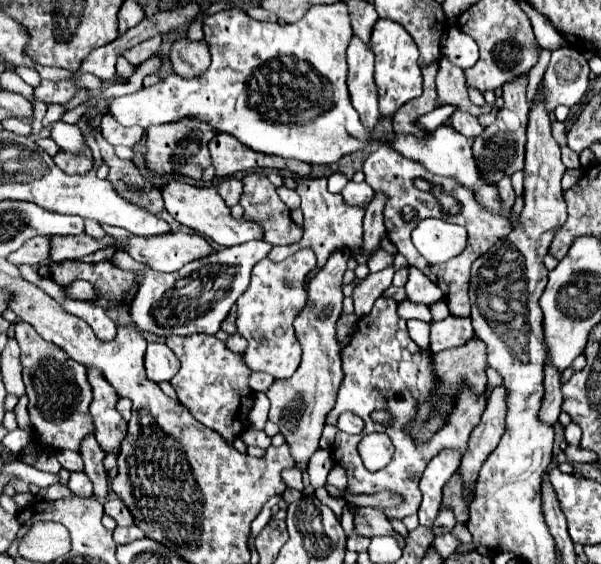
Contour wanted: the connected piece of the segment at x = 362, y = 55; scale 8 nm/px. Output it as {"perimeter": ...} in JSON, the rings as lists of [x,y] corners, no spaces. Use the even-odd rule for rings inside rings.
{"perimeter":[[[356,36],[348,46],[348,90],[362,122],[372,128],[378,118],[378,90],[374,82],[374,54]]]}

